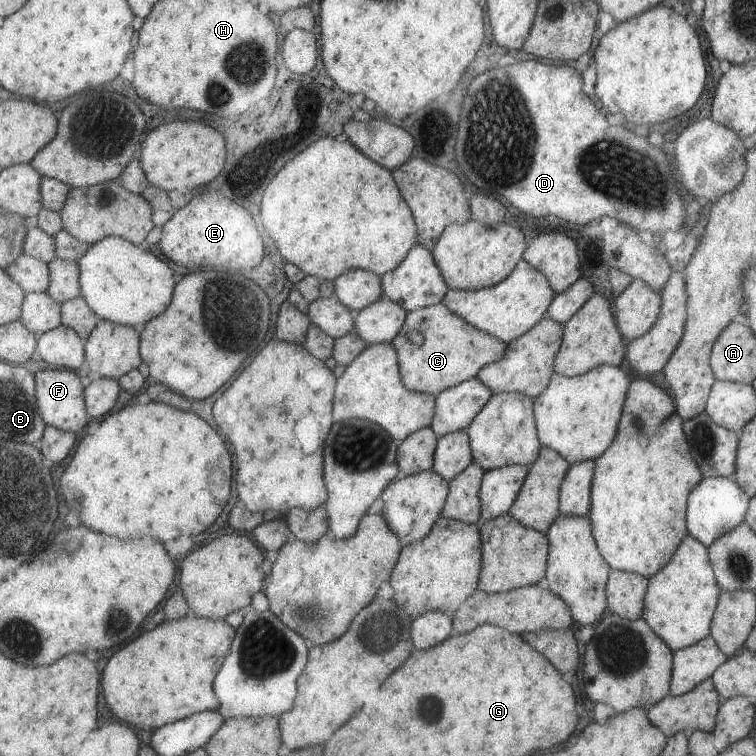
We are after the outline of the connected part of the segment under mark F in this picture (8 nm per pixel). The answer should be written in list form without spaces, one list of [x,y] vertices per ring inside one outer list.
[[[71,369],[39,371],[35,375],[39,408],[45,422],[74,433],[83,430],[92,418],[89,416],[87,404],[85,404],[86,390],[83,388],[84,382],[81,382],[81,376]]]

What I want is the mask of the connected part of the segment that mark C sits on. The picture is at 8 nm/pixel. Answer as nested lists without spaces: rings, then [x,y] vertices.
[[[442,302],[410,311],[392,345],[398,350],[405,386],[432,395],[475,377],[482,366],[497,362],[506,349],[503,341],[471,326],[471,323],[450,311]]]

